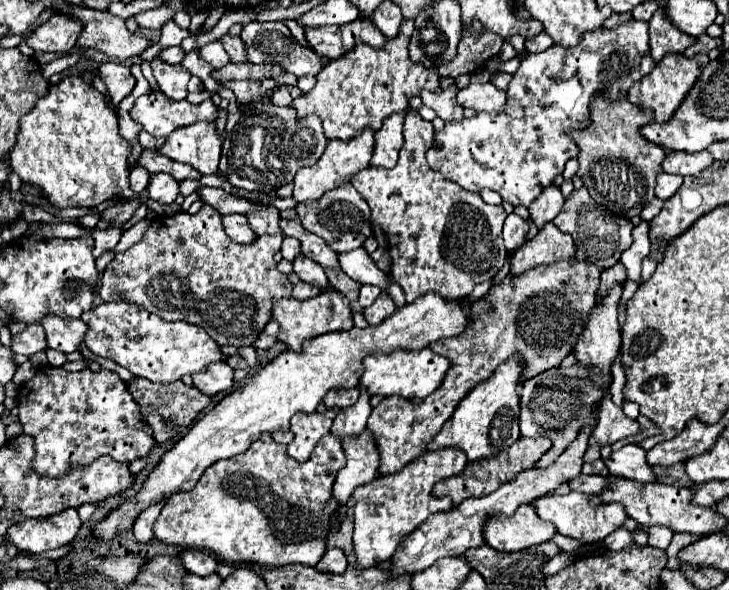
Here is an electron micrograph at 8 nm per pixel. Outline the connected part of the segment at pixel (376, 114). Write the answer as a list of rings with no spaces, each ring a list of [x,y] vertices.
[[[402,32],[390,38],[382,48],[366,46],[358,42],[344,56],[330,60],[330,64],[318,74],[316,86],[292,102],[298,116],[320,116],[324,134],[328,140],[350,140],[358,136],[366,126],[380,130],[382,120],[392,112],[408,110],[408,100],[418,96],[420,90],[438,90],[436,68],[426,68],[420,62],[412,62],[408,56],[408,36]]]

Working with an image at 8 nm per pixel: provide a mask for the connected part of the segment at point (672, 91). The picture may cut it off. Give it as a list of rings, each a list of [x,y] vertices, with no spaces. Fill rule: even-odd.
[[[666,54],[648,76],[632,84],[632,88],[628,90],[628,100],[636,106],[652,108],[656,122],[668,122],[676,106],[680,106],[680,102],[684,100],[684,92],[692,88],[692,82],[696,82],[700,74],[700,66],[708,62],[710,60],[706,54],[696,54],[694,58],[686,58],[682,54]]]

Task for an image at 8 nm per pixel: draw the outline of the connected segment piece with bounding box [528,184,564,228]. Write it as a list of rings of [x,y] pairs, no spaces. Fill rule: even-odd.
[[[552,184],[540,192],[540,196],[528,206],[528,212],[534,224],[542,228],[546,222],[550,222],[558,214],[558,210],[562,210],[562,206],[564,206],[564,196],[560,188]]]

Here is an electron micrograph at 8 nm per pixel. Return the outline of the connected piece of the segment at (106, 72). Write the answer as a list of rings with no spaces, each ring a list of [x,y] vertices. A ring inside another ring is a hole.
[[[106,62],[106,64],[102,64],[102,66],[98,68],[98,72],[100,72],[100,78],[102,78],[104,84],[106,84],[106,90],[108,90],[108,94],[110,94],[110,102],[112,102],[114,106],[118,106],[120,100],[126,98],[126,96],[132,92],[134,84],[136,84],[130,68],[124,66],[124,64]]]

